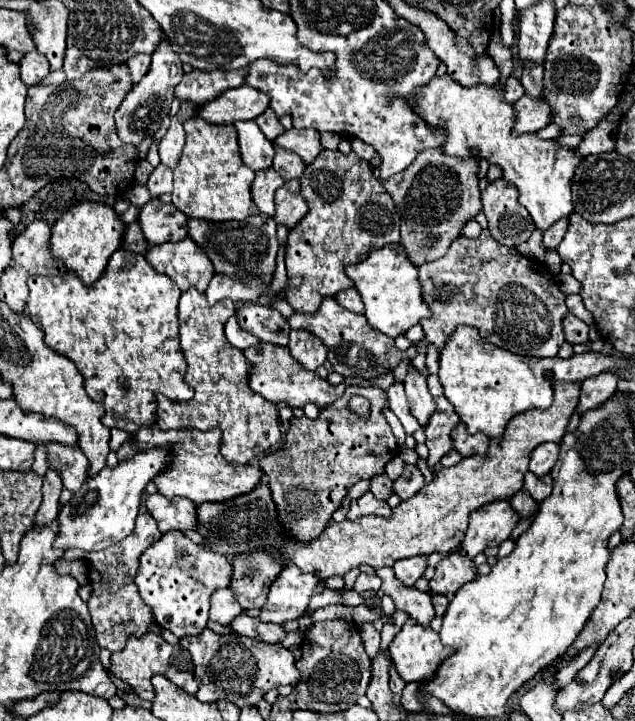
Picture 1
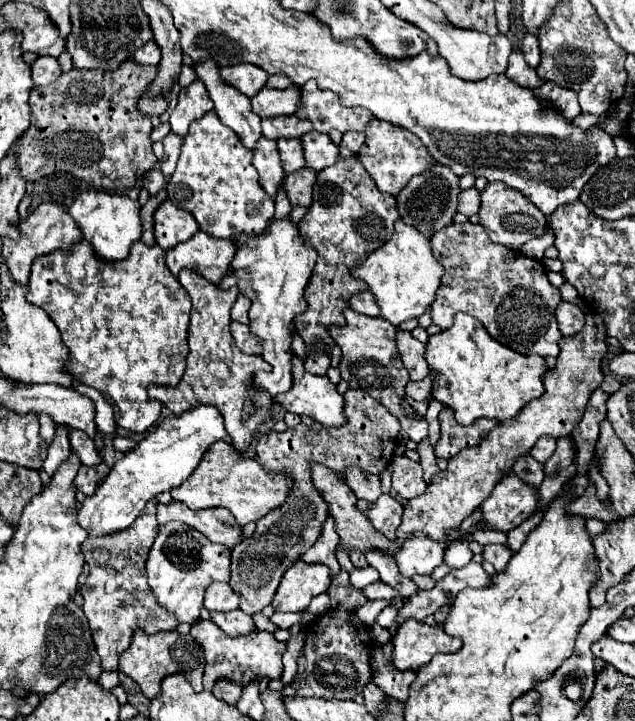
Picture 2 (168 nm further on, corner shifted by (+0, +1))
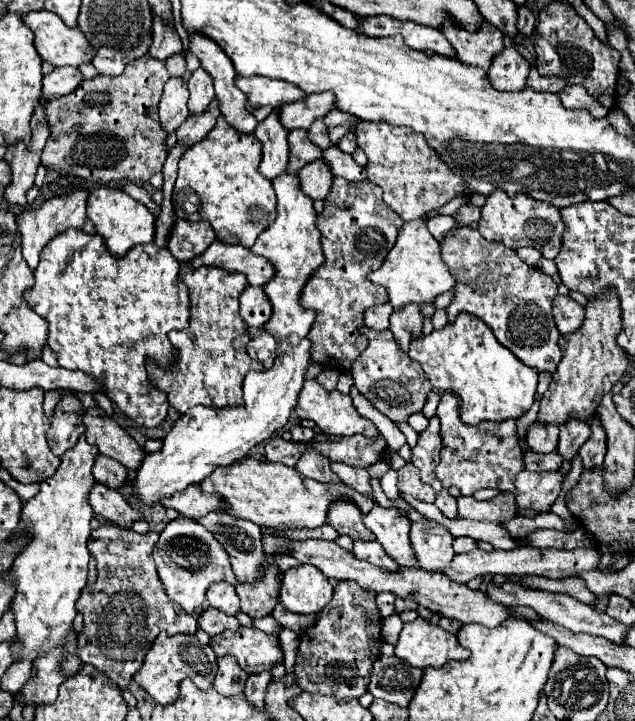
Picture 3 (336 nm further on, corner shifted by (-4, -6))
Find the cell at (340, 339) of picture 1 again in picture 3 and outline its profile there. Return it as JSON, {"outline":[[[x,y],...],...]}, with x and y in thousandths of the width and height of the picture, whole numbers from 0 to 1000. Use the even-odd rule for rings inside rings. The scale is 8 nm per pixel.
{"outline":[[[616,458],[594,460],[594,469],[581,472],[581,480],[569,488],[569,494],[553,508],[553,521],[559,527],[562,541],[613,583],[641,585],[650,571],[663,571],[676,544],[682,544],[676,521],[666,516],[663,505],[647,499],[641,488],[635,488]]]}

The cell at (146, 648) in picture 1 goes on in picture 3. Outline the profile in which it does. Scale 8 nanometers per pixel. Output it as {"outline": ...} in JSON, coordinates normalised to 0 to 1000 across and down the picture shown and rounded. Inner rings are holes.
{"outline":[[[254,877],[228,910],[225,924],[216,929],[209,943],[235,963],[247,976],[269,976],[279,968],[282,946],[301,940],[310,954],[329,954],[342,935],[342,910],[329,896],[320,896],[307,879],[276,879],[266,882]]]}

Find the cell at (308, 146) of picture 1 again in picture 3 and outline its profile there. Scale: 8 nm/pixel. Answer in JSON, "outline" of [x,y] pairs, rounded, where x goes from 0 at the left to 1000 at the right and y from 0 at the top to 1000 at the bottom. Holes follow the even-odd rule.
{"outline":[[[521,202],[509,211],[509,222],[518,227],[521,239],[528,244],[537,244],[550,252],[569,252],[569,250],[578,250],[578,239],[575,239],[575,230],[565,230],[553,214],[543,214],[537,211],[531,202]]]}

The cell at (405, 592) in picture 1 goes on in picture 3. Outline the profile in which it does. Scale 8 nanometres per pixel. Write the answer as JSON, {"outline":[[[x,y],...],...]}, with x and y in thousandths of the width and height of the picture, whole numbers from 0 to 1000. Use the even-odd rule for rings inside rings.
{"outline":[[[559,749],[556,752],[556,771],[562,771],[565,777],[578,777],[591,785],[600,785],[600,788],[609,788],[609,791],[625,791],[628,785],[622,782],[619,774],[613,774],[606,768],[606,763],[600,760],[597,752],[572,752],[572,749]]]}

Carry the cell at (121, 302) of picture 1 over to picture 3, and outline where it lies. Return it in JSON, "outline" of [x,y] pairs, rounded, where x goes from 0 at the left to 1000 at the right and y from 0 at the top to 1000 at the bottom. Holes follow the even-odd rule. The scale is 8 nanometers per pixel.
{"outline":[[[118,316],[87,327],[68,347],[55,374],[55,397],[39,405],[43,422],[74,444],[77,466],[74,477],[90,491],[93,508],[106,513],[131,513],[153,524],[165,535],[169,552],[175,552],[191,571],[209,580],[228,594],[250,591],[263,577],[263,549],[247,541],[228,516],[228,494],[250,508],[266,508],[276,499],[276,483],[263,463],[269,458],[291,458],[298,452],[298,405],[282,386],[282,363],[263,344],[250,344],[244,336],[231,341],[213,341],[200,355],[184,358],[169,350],[156,325],[134,325]]]}

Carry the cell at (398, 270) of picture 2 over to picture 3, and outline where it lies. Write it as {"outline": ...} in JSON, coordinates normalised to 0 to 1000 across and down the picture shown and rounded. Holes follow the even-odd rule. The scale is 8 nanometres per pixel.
{"outline":[[[647,305],[628,316],[622,341],[609,352],[603,369],[597,374],[584,377],[581,388],[591,394],[600,394],[613,405],[613,416],[616,416],[619,427],[631,427],[644,419],[657,419],[657,422],[682,419],[685,411],[691,411],[717,397],[717,386],[710,383],[704,366],[694,361],[691,336],[672,319],[669,305]]]}

